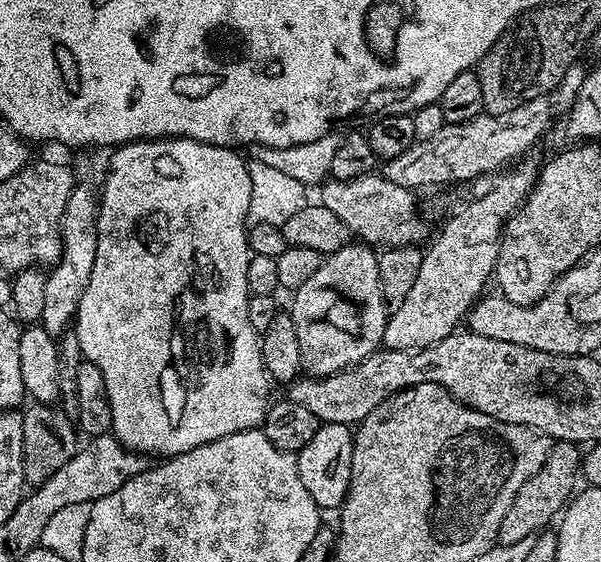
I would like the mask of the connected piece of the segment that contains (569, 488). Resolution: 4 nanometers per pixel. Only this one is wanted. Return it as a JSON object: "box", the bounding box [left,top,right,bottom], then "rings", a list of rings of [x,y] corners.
{"box":[498,440,584,544],"rings":[[[566,440],[551,443],[550,456],[544,462],[544,466],[532,478],[520,486],[520,490],[514,499],[514,505],[508,510],[508,514],[502,523],[502,531],[498,533],[498,543],[511,544],[520,542],[525,536],[533,537],[543,531],[550,519],[557,517],[565,509],[568,501],[575,495],[574,483],[580,480],[580,469],[584,456],[579,445],[569,444]]]}

